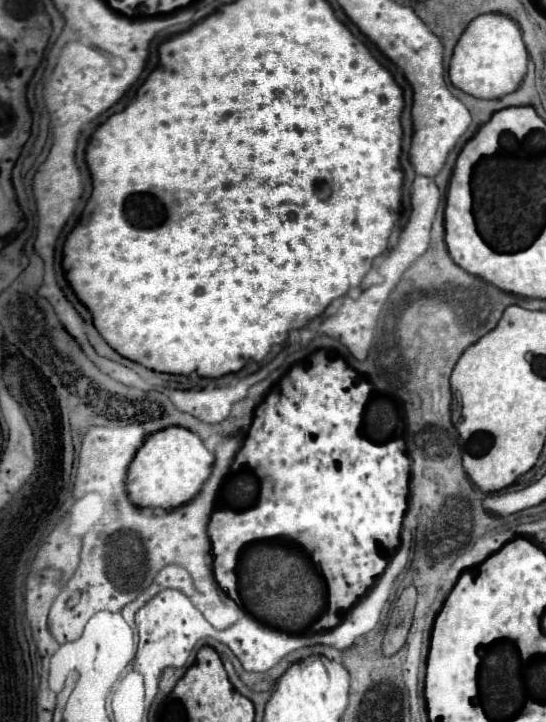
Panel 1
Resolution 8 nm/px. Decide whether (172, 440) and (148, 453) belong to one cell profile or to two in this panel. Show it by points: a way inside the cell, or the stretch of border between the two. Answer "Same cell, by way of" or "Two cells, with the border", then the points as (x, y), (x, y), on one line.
Same cell, by way of (163, 451)

